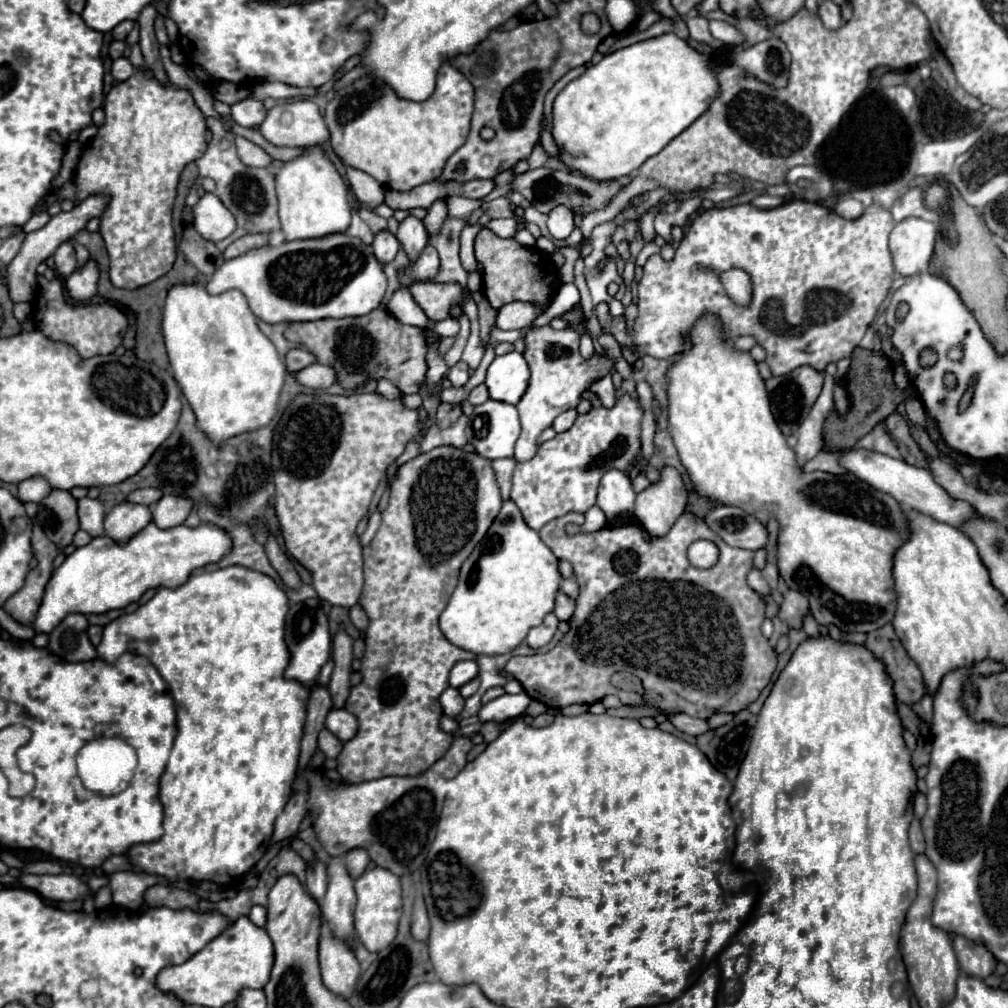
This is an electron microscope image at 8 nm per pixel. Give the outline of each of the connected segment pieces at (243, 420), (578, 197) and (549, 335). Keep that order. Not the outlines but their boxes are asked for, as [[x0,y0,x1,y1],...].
[[162,280,288,446],[512,168,622,216],[514,326,614,462]]

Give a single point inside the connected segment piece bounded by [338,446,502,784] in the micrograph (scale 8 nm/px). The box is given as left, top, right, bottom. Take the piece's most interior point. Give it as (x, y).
(442, 503)

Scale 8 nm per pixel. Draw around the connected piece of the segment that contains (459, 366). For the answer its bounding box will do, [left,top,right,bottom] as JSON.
[448,362,468,386]

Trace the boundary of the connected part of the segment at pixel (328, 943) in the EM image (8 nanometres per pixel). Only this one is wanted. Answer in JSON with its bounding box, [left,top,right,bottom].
[318,934,360,998]

